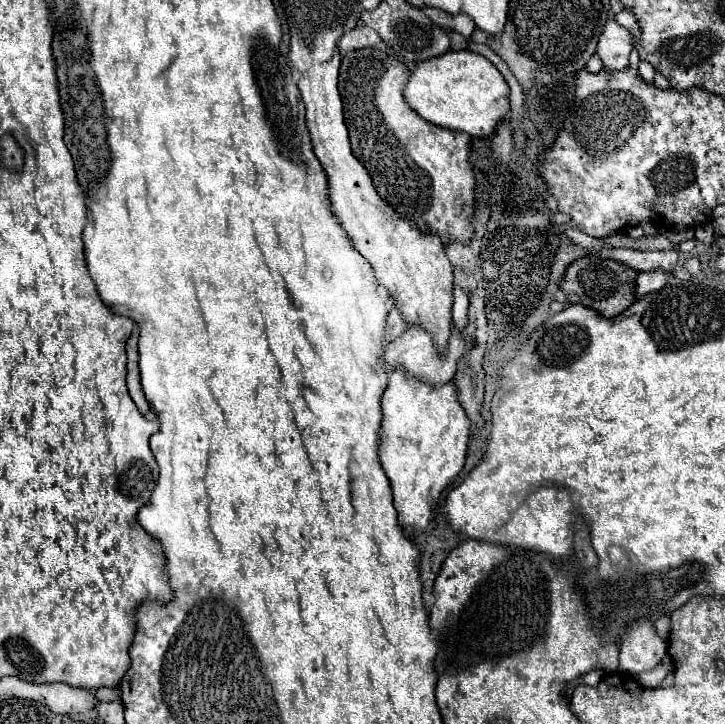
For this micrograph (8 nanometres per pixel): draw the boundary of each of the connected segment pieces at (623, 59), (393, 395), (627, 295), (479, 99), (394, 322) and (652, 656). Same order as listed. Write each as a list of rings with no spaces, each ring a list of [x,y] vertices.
[[[611,16],[607,20],[603,34],[599,36],[595,54],[603,62],[605,70],[615,70],[615,72],[625,70],[629,66],[629,54],[631,54],[631,32],[613,22]]]
[[[397,366],[389,378],[389,386],[381,398],[383,404],[383,430],[381,430],[381,464],[391,480],[395,508],[399,512],[399,524],[411,526],[415,532],[431,532],[433,530],[433,508],[441,496],[441,490],[451,484],[451,480],[461,472],[467,456],[469,442],[469,418],[459,404],[457,386],[453,382],[435,386],[427,384],[419,378],[407,376],[403,366]]]
[[[579,258],[567,268],[561,282],[561,290],[567,296],[567,304],[583,304],[599,312],[603,318],[615,318],[635,302],[633,296],[635,278],[637,272],[619,262],[601,258]]]
[[[449,50],[441,56],[419,62],[405,84],[403,96],[411,110],[423,120],[471,136],[491,134],[495,122],[509,112],[509,86],[499,70],[481,54],[467,50]]]
[[[391,308],[387,318],[387,338],[399,338],[407,330],[407,322],[403,320],[403,314],[399,308]]]
[[[635,622],[623,634],[619,650],[619,668],[629,674],[643,674],[653,670],[667,654],[667,644],[655,634],[651,622]]]

